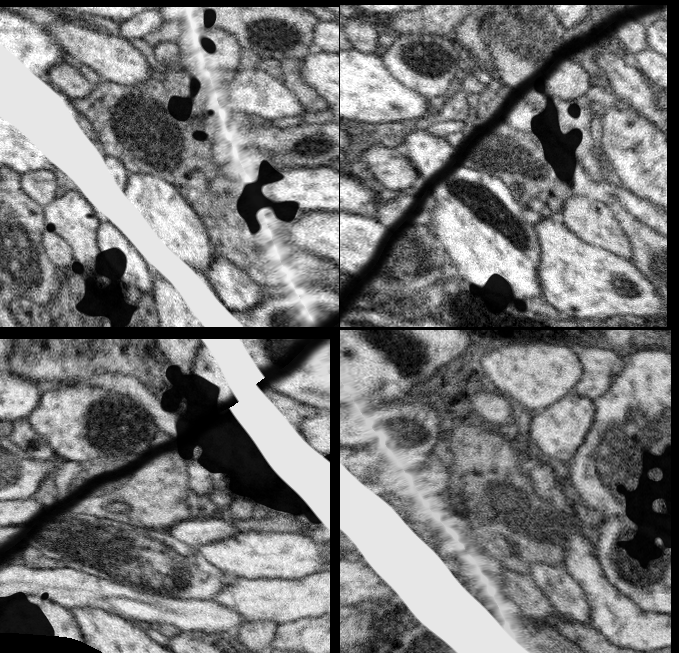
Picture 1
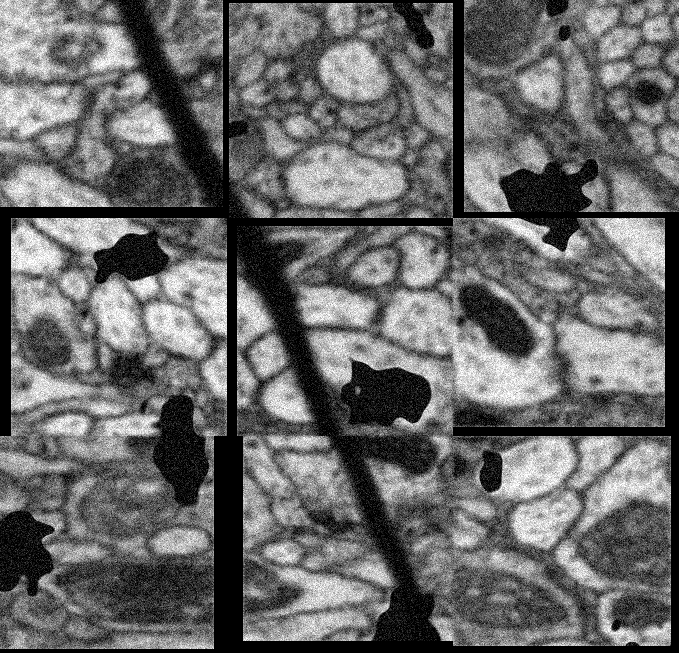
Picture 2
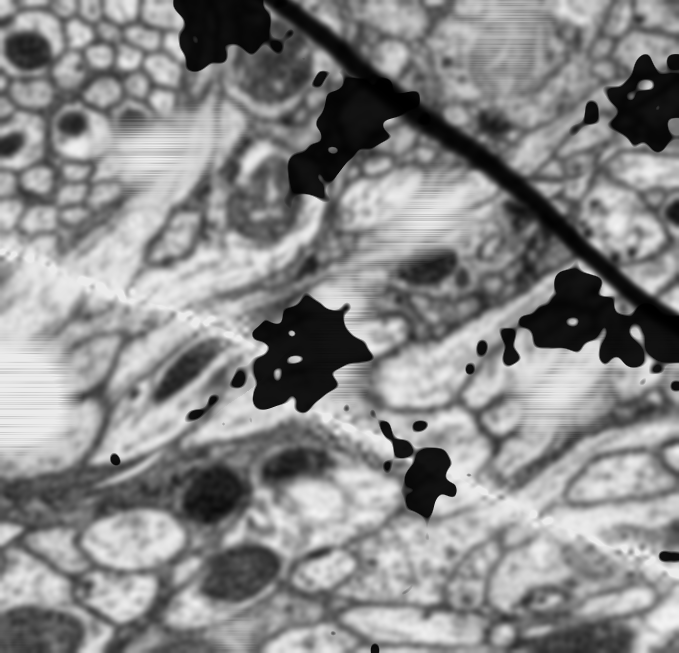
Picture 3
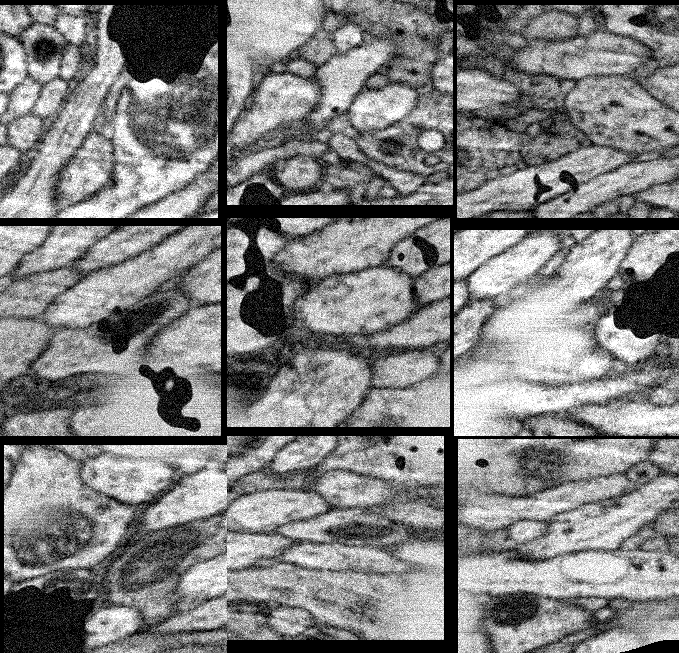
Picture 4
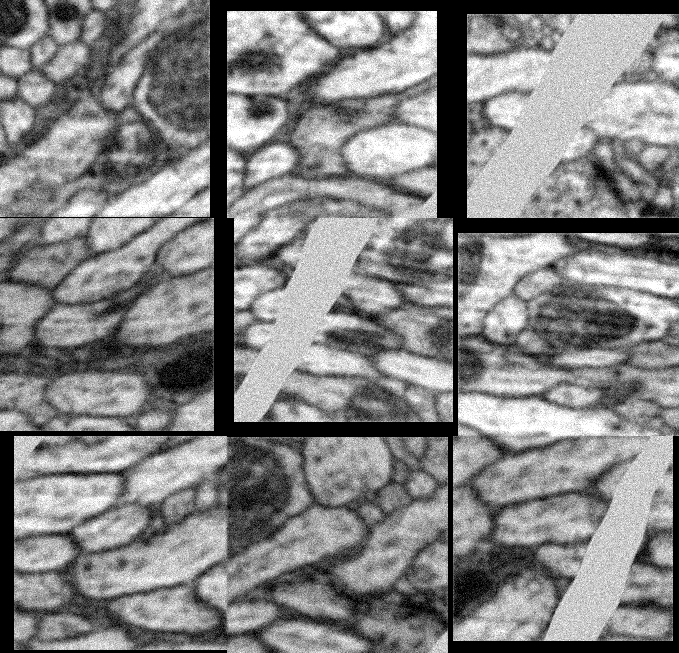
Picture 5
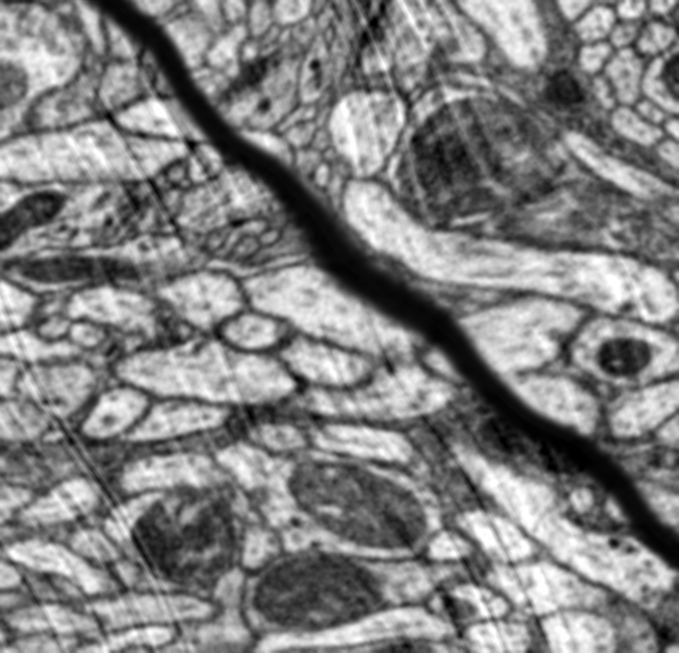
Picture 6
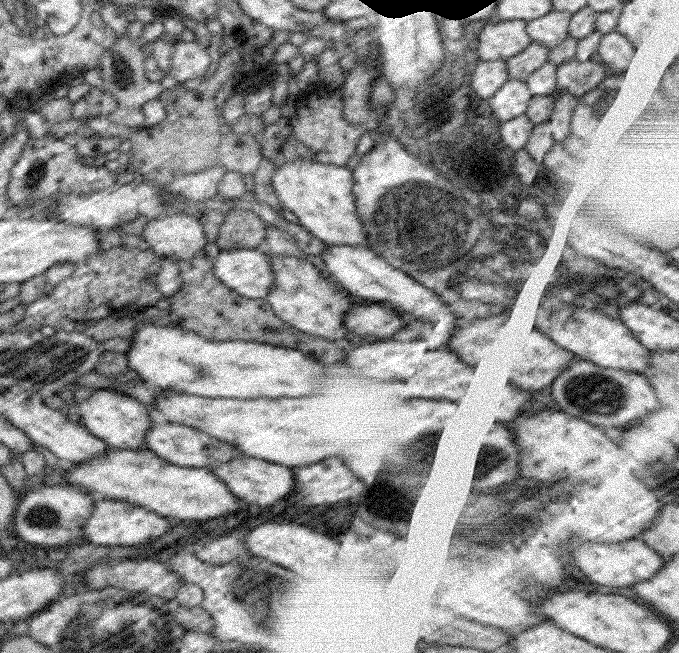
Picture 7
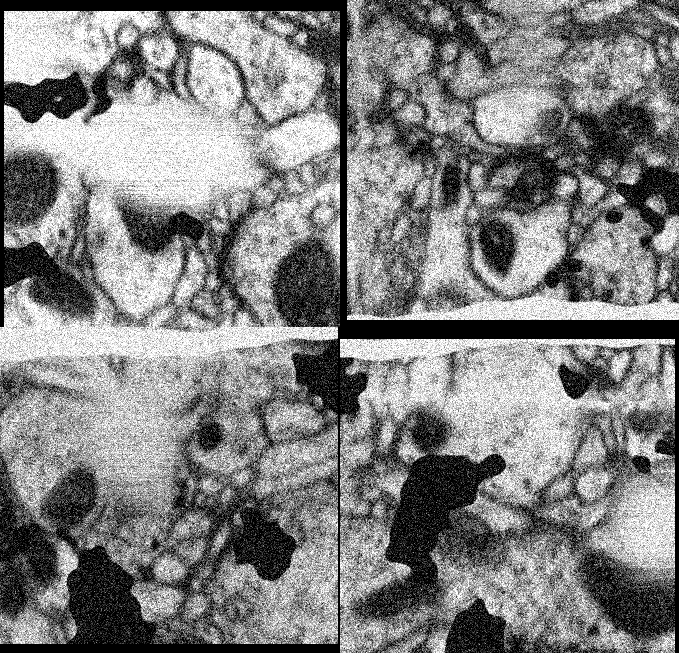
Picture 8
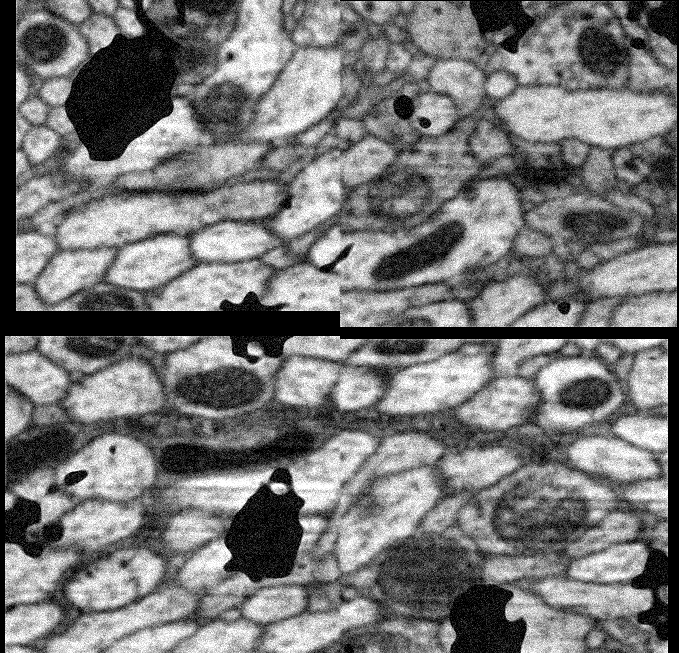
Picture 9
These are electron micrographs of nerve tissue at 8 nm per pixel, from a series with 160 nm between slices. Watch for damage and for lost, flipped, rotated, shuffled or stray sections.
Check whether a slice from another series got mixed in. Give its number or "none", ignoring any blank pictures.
8

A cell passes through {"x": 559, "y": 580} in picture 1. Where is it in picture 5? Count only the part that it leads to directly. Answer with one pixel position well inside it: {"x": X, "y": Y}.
{"x": 270, "y": 161}

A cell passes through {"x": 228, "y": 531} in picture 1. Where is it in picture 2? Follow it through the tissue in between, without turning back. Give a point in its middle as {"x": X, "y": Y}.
{"x": 286, "y": 552}

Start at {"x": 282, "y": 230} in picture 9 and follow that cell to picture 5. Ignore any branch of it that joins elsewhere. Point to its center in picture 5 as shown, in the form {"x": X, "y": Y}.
{"x": 654, "y": 112}

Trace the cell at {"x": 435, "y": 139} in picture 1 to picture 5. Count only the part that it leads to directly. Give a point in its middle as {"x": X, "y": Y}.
{"x": 98, "y": 278}

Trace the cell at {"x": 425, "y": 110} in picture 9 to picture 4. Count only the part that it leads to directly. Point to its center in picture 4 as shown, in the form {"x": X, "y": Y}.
{"x": 470, "y": 90}

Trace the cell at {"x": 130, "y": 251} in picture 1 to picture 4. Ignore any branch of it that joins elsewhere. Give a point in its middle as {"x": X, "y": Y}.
{"x": 513, "y": 267}

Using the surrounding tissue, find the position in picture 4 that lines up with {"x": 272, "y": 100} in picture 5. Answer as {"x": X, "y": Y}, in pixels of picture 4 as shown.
{"x": 71, "y": 577}

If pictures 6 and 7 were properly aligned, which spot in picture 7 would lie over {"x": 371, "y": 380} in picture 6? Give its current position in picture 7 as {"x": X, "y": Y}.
{"x": 271, "y": 479}

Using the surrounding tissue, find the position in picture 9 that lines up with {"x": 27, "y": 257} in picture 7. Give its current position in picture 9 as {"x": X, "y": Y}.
{"x": 600, "y": 120}

